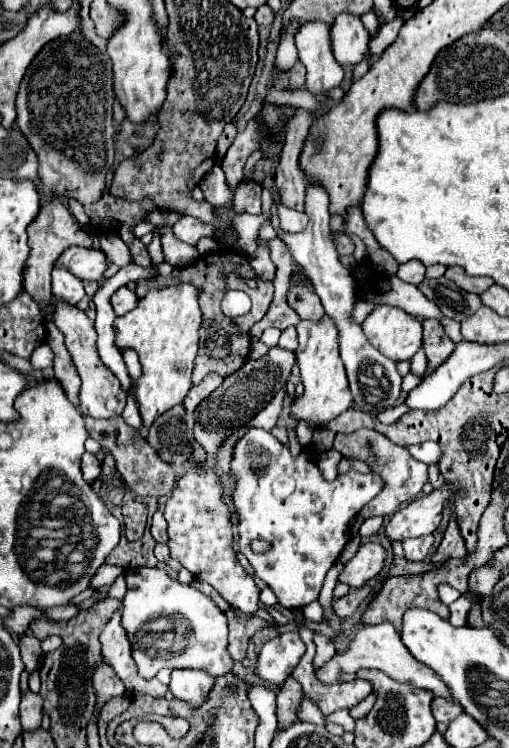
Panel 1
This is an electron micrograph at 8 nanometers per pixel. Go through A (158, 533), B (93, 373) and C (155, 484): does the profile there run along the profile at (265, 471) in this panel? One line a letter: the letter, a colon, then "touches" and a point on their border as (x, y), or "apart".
A: apart
B: apart
C: apart

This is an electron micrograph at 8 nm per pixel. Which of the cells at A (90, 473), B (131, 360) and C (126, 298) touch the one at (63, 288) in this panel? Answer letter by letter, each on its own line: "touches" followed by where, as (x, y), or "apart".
A: apart
B: apart
C: apart

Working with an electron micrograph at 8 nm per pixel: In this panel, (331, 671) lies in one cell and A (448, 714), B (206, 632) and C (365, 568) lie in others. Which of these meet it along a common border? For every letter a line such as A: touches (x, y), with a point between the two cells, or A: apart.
A: touches (443, 698)
B: apart
C: apart

